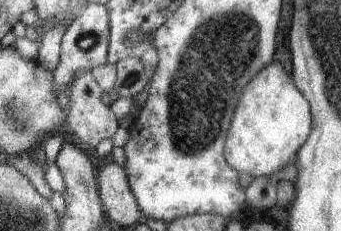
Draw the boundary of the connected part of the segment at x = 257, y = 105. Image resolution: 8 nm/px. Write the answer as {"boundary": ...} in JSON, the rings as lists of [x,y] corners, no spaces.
{"boundary":[[[275,60],[243,92],[243,104],[235,116],[231,128],[231,140],[227,142],[227,160],[239,172],[248,172],[255,179],[262,176],[278,175],[287,168],[299,151],[309,142],[313,134],[313,112],[311,102],[293,80],[293,74]]]}

